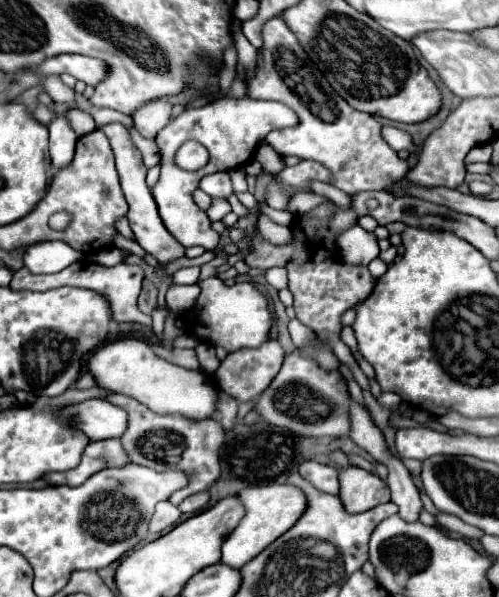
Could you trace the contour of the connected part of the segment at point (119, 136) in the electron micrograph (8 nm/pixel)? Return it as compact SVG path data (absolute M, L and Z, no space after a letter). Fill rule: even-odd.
M109 123L109 125L103 127L103 133L109 137L111 147L113 147L113 153L115 153L117 171L119 171L119 177L121 177L121 187L123 187L123 193L125 193L127 203L129 203L129 223L131 223L135 241L145 249L145 253L151 253L161 263L173 261L177 257L183 257L185 255L185 247L165 229L163 221L161 221L161 217L157 213L155 199L153 199L153 195L151 195L151 191L149 191L149 187L145 183L147 167L143 165L141 153L135 147L135 143L131 141L131 135L129 135L127 127L123 127L121 123Z

